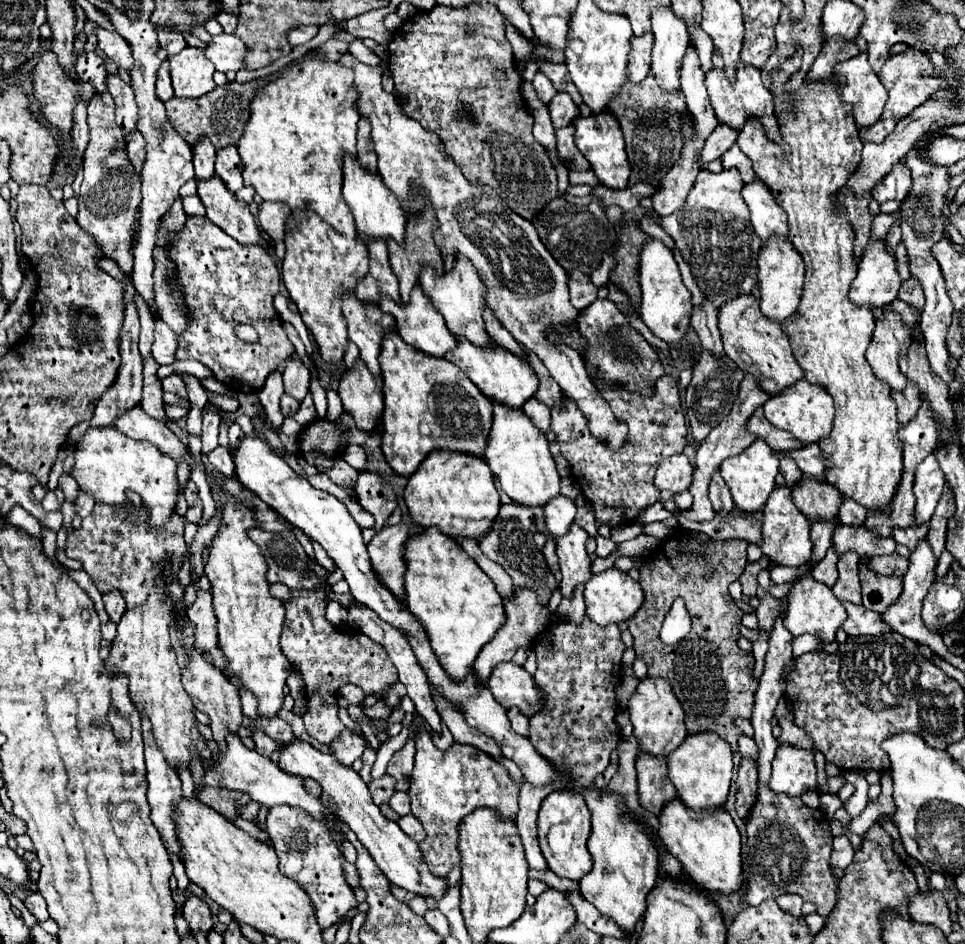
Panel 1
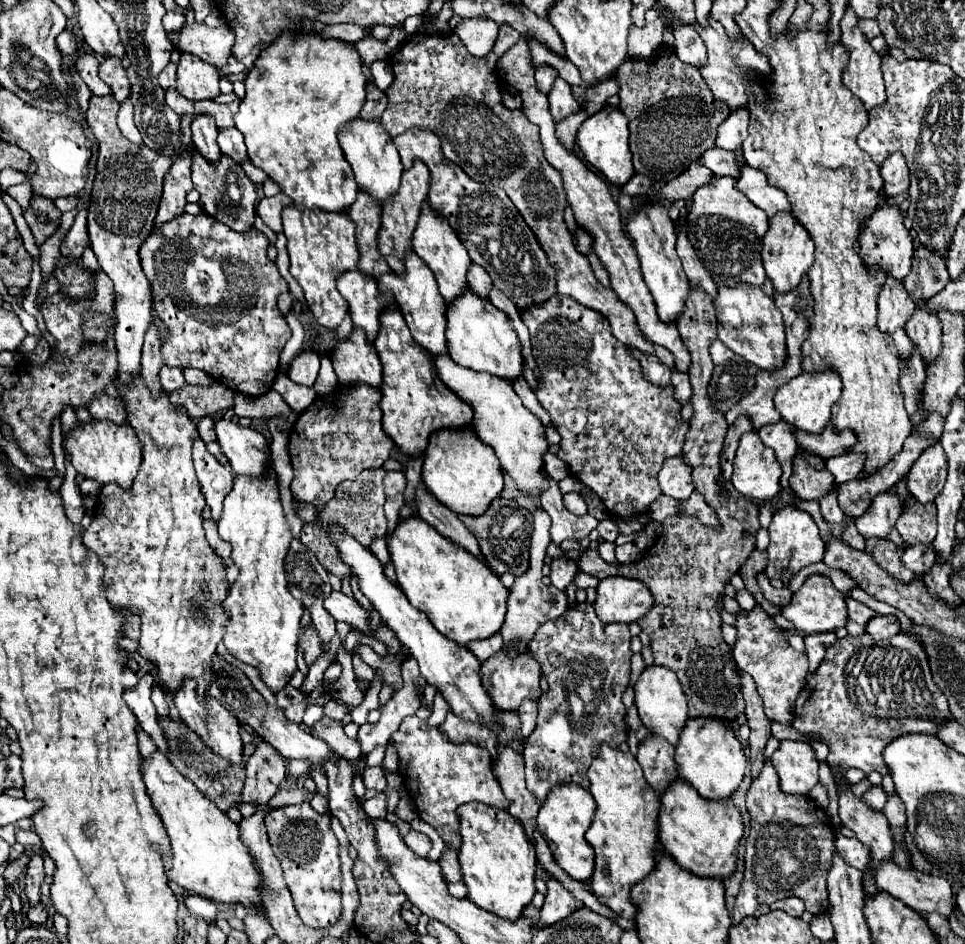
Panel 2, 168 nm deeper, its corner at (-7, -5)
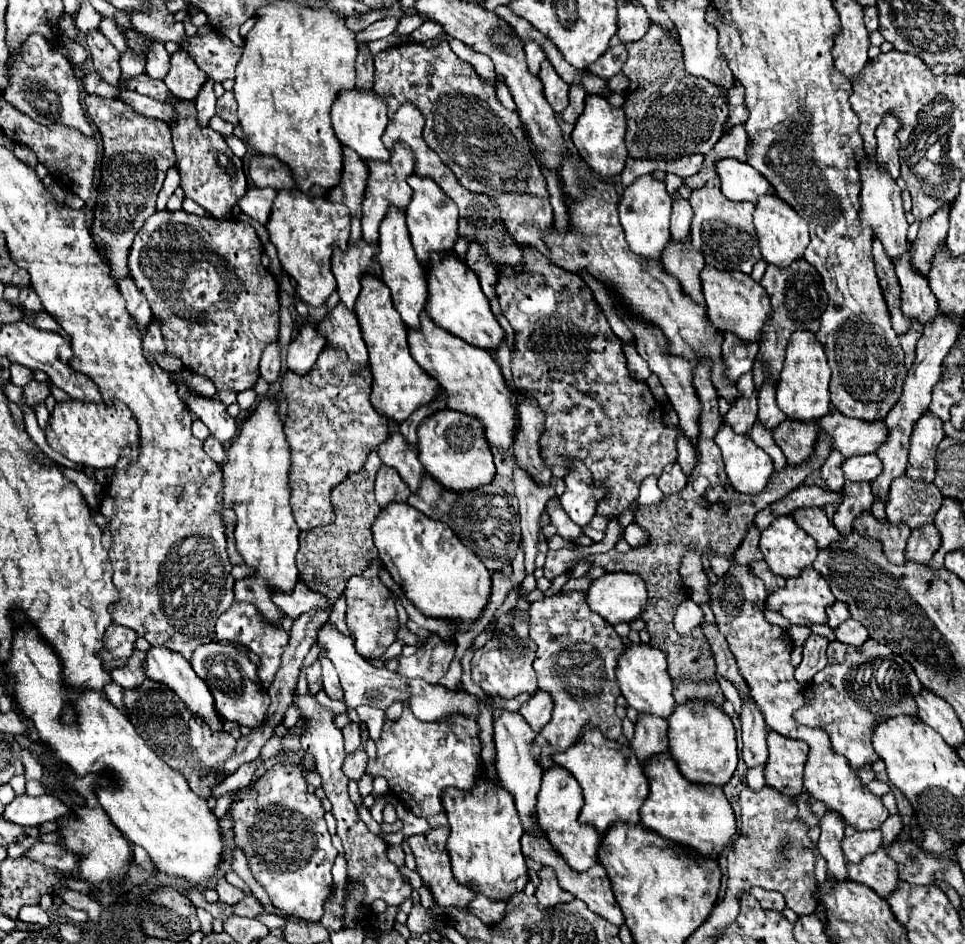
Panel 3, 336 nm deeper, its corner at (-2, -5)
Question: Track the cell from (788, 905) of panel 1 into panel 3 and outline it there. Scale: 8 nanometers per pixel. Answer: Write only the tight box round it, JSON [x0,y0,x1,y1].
[750,887,786,913]

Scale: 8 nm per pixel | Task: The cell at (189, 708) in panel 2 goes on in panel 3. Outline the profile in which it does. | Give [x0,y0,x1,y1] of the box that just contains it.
[146,647,224,731]

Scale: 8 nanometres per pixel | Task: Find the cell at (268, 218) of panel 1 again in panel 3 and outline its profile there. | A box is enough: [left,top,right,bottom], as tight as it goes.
[238,187,278,225]

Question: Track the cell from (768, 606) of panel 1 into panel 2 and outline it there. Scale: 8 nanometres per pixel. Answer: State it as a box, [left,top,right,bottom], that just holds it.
[757,573,791,607]

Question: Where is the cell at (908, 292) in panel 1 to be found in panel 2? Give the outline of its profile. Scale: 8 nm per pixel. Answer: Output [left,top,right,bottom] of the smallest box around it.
[903,245,949,301]

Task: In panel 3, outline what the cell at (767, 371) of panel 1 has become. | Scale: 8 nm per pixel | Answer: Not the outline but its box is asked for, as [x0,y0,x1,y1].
[700,267,772,343]

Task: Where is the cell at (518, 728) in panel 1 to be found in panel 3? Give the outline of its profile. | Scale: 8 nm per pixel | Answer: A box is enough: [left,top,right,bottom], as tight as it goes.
[518,691,554,733]

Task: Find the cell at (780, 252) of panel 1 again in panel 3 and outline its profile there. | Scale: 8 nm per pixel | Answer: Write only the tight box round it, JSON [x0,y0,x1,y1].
[754,195,808,269]

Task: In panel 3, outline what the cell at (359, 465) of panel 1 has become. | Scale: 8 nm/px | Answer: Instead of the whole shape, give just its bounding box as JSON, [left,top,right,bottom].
[378,433,424,493]

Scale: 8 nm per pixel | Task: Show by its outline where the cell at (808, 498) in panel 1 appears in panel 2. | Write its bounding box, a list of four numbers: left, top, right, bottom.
[789,449,835,499]

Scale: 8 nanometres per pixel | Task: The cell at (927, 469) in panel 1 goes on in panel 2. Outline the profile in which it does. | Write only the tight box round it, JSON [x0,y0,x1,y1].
[907,443,947,501]

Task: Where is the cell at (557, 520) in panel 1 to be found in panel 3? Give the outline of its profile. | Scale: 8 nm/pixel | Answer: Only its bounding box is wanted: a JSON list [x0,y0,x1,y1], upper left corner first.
[560,461,604,527]

